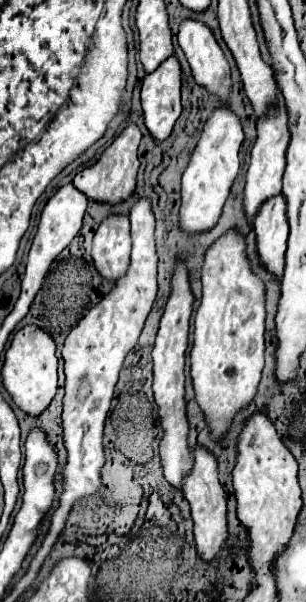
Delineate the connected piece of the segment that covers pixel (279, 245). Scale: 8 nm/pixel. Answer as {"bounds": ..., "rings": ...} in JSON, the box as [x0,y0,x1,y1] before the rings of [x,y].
{"bounds":[254,194,288,278],"rings":[[[276,194],[270,202],[264,202],[254,218],[256,230],[256,246],[264,266],[282,278],[284,272],[284,252],[288,240],[288,226],[286,226],[286,198]]]}

